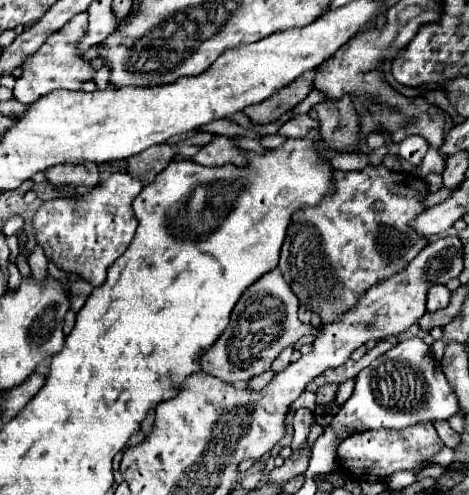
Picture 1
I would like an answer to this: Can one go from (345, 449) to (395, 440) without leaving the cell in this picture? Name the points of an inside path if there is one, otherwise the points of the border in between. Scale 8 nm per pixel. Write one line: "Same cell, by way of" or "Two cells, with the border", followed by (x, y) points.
Same cell, by way of (397, 446)

